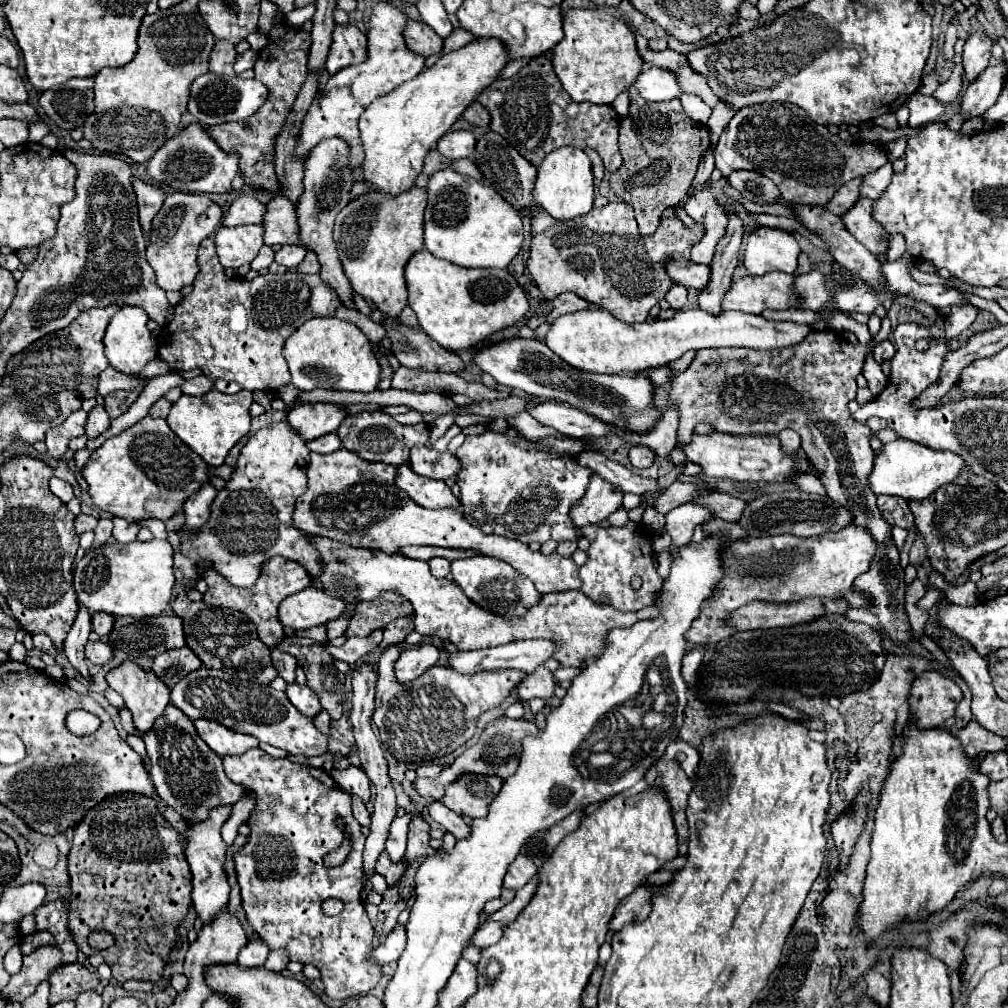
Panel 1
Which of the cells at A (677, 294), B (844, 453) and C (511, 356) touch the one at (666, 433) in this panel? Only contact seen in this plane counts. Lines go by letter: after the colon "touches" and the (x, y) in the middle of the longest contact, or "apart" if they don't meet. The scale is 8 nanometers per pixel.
A: apart
B: touches (678, 425)
C: touches (647, 431)

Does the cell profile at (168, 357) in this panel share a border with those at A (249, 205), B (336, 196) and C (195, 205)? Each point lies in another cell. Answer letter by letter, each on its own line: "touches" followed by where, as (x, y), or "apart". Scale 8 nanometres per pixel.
A: apart
B: touches (331, 286)
C: touches (196, 258)

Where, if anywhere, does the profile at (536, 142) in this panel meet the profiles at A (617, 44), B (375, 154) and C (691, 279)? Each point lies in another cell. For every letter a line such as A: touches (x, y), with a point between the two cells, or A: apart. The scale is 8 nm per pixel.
A: touches (568, 93)
B: touches (485, 89)
C: apart

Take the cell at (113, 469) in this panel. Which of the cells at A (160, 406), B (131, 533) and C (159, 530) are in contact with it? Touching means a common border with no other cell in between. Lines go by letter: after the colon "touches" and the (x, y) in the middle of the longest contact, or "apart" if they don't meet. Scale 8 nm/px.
A: touches (156, 417)
B: touches (125, 519)
C: touches (151, 518)

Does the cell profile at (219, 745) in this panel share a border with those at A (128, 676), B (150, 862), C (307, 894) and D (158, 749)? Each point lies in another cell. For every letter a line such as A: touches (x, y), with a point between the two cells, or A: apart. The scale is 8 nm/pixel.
A: apart
B: apart
C: touches (241, 753)
D: touches (205, 741)

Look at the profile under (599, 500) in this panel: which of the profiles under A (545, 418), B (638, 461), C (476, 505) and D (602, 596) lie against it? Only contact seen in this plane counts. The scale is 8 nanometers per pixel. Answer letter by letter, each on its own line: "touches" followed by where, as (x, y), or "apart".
A: apart
B: apart
C: touches (577, 501)
D: touches (589, 524)

